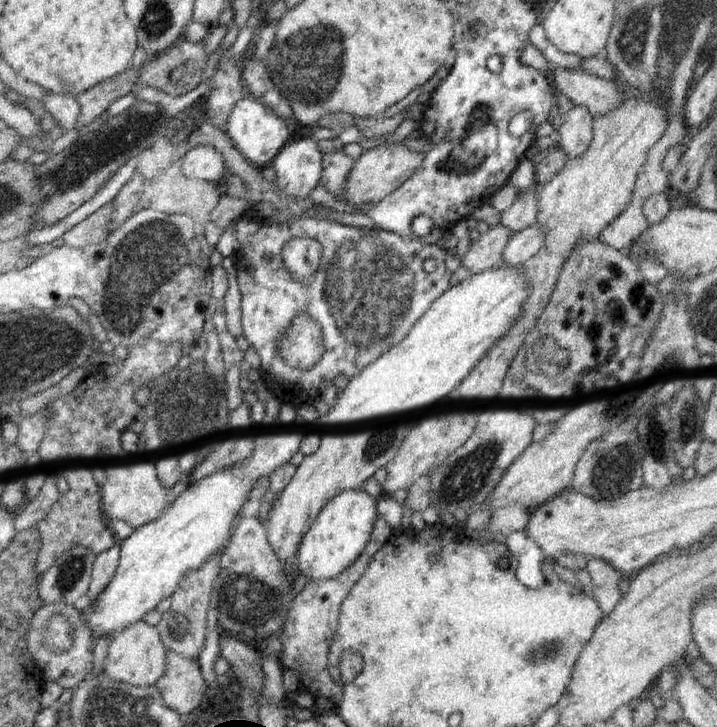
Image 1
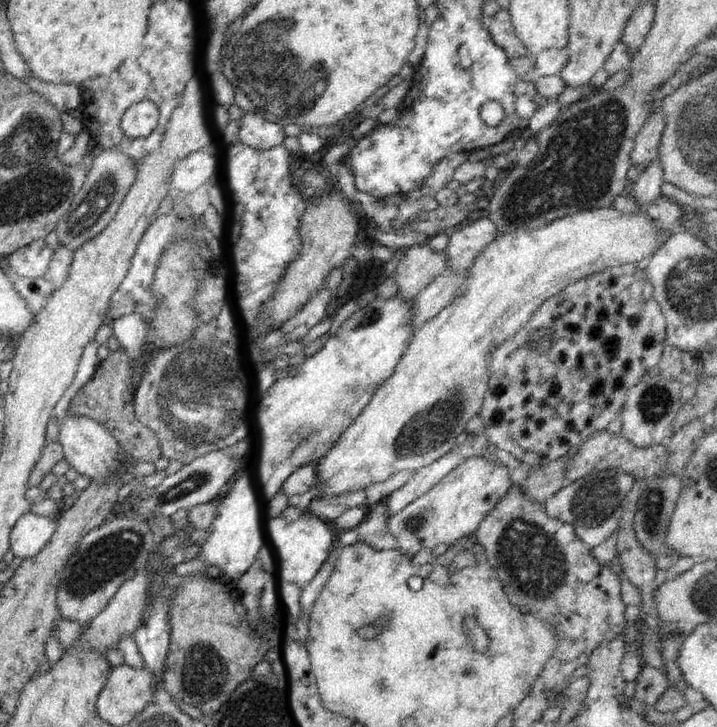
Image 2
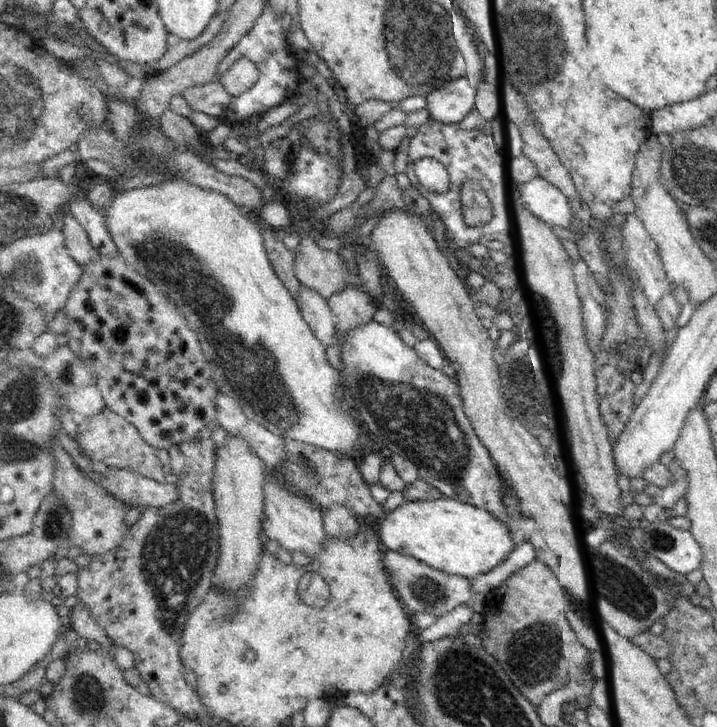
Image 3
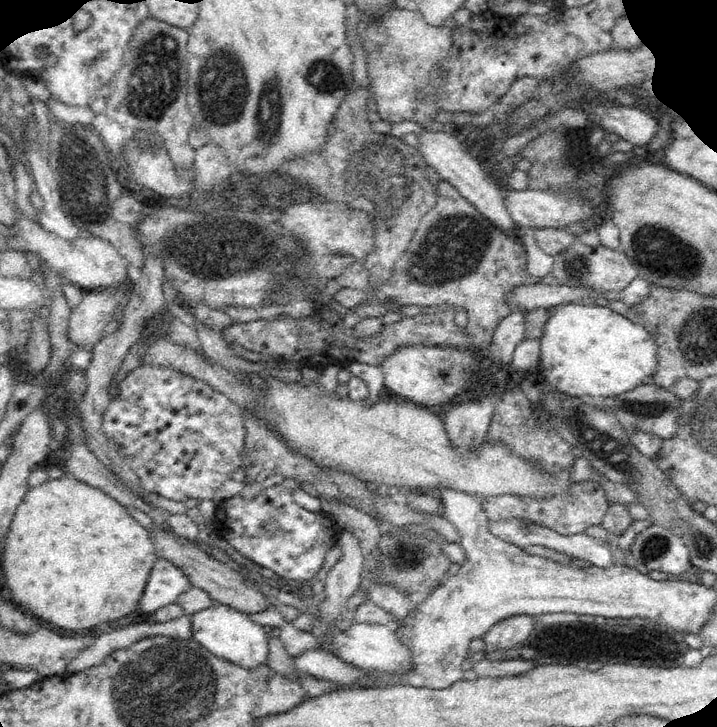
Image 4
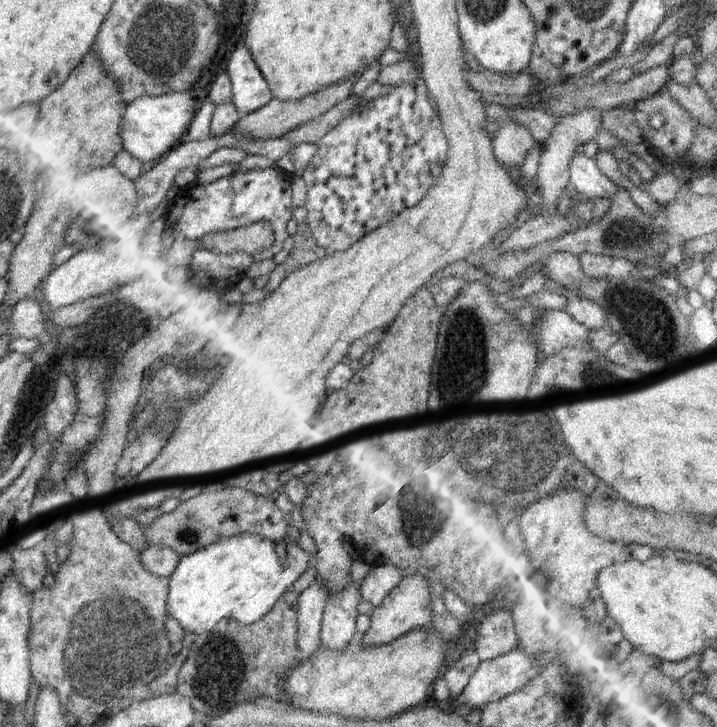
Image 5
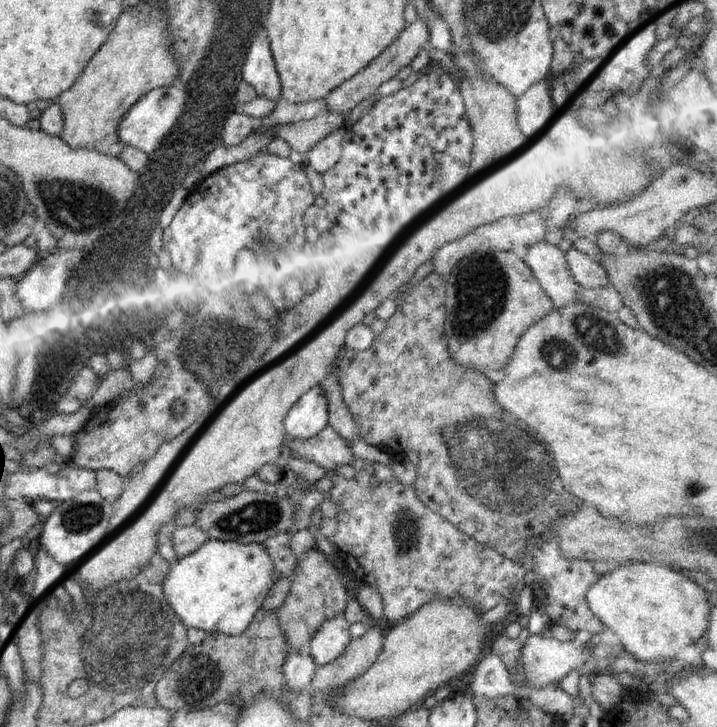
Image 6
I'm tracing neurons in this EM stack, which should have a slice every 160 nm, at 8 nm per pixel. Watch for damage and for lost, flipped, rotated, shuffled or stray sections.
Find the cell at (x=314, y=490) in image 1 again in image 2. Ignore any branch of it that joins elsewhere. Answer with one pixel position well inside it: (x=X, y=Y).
(x=413, y=421)

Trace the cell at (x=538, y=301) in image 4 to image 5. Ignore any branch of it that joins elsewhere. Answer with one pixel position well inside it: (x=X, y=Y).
(x=312, y=604)

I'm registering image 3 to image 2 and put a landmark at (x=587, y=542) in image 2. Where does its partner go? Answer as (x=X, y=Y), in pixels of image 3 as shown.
(x=122, y=524)

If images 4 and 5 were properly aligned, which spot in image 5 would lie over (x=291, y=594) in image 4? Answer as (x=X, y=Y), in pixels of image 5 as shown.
(x=179, y=199)

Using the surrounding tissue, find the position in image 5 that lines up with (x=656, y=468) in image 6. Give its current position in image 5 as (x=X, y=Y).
(x=654, y=441)

